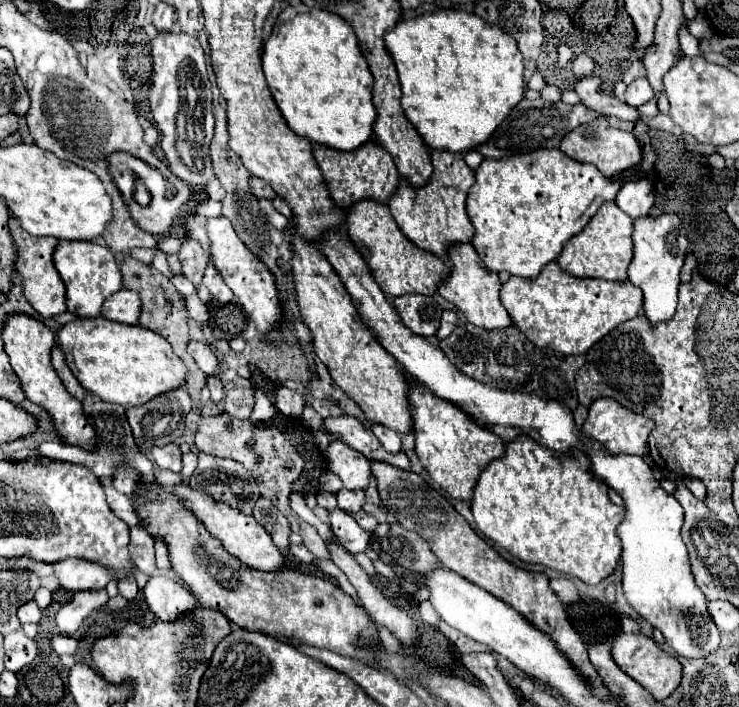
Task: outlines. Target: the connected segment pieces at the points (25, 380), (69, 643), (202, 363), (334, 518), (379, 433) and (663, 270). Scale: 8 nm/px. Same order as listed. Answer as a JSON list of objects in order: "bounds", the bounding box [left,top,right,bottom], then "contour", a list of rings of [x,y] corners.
[{"bounds":[2,313,98,451],"contour":[[[16,313],[16,315],[6,317],[2,339],[4,339],[4,349],[10,357],[10,365],[20,379],[20,385],[22,385],[26,399],[44,407],[44,411],[52,419],[56,433],[62,437],[62,441],[66,445],[80,447],[84,451],[94,451],[94,447],[98,447],[98,443],[96,443],[96,435],[92,431],[92,425],[88,423],[88,417],[82,411],[82,403],[78,399],[74,399],[64,389],[60,377],[56,375],[56,371],[50,363],[50,349],[56,345],[54,333],[44,323],[40,323],[38,319]]]},{"bounds":[52,637,78,655],"contour":[[[54,637],[52,639],[52,649],[58,655],[74,655],[76,647],[78,647],[78,641],[72,637]]]},{"bounds":[188,341,218,375],"contour":[[[190,341],[190,343],[188,343],[188,353],[194,357],[196,365],[198,365],[206,375],[212,375],[212,373],[214,373],[218,361],[216,361],[216,355],[214,355],[214,351],[212,351],[210,345],[200,343],[200,341]]]},{"bounds":[328,509,370,553],"contour":[[[332,509],[328,511],[330,517],[330,527],[334,531],[334,535],[338,537],[338,541],[342,543],[342,547],[350,553],[360,553],[368,547],[370,535],[356,523],[356,519],[348,513],[344,513],[342,509]]]},{"bounds":[372,425,402,453],"contour":[[[372,425],[372,433],[378,437],[378,441],[382,443],[382,447],[390,453],[398,453],[402,447],[400,447],[400,435],[388,427],[382,427],[382,425]]]},{"bounds":[628,213,686,323],"contour":[[[662,213],[658,217],[646,215],[646,219],[634,221],[634,259],[628,267],[628,279],[644,293],[644,313],[652,323],[672,319],[678,303],[680,269],[686,255],[686,233],[680,219],[674,213]]]}]

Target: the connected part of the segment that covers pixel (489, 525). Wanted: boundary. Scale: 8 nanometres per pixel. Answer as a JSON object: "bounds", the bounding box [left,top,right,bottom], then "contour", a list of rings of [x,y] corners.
{"bounds":[472,435,624,585],"contour":[[[520,435],[506,445],[506,455],[494,459],[474,489],[472,513],[484,537],[528,565],[542,565],[598,585],[614,573],[620,559],[616,527],[624,507],[608,499],[608,487],[594,479],[582,455],[558,455]]]}

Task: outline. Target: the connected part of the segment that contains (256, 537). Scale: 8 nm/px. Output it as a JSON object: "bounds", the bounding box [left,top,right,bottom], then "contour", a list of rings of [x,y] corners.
{"bounds":[172,483,284,573],"contour":[[[186,483],[184,485],[176,485],[172,487],[182,501],[194,511],[194,515],[204,523],[204,527],[222,541],[224,549],[234,555],[236,559],[240,559],[244,565],[248,565],[250,569],[258,569],[258,571],[270,571],[270,573],[278,573],[284,569],[284,555],[278,551],[278,547],[274,545],[272,537],[266,533],[266,529],[254,519],[244,515],[242,511],[236,511],[232,507],[226,507],[224,503],[216,503],[214,499],[210,499],[210,495],[190,489]]]}

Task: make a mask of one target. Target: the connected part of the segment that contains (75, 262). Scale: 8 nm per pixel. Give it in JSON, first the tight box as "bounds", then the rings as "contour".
{"bounds":[54,241,122,317],"contour":[[[60,241],[54,255],[54,265],[66,285],[66,305],[68,311],[78,317],[98,317],[102,303],[122,289],[122,275],[120,267],[116,265],[116,259],[108,247],[96,245],[96,243],[70,243]]]}

